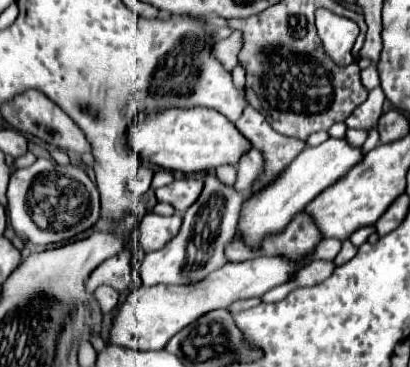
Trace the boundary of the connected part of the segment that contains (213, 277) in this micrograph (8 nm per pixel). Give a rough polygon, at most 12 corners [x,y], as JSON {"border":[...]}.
{"border":[[340,240],[308,256],[228,262],[188,286],[140,286],[110,330],[112,344],[162,350],[176,332],[238,298],[260,298]]}

